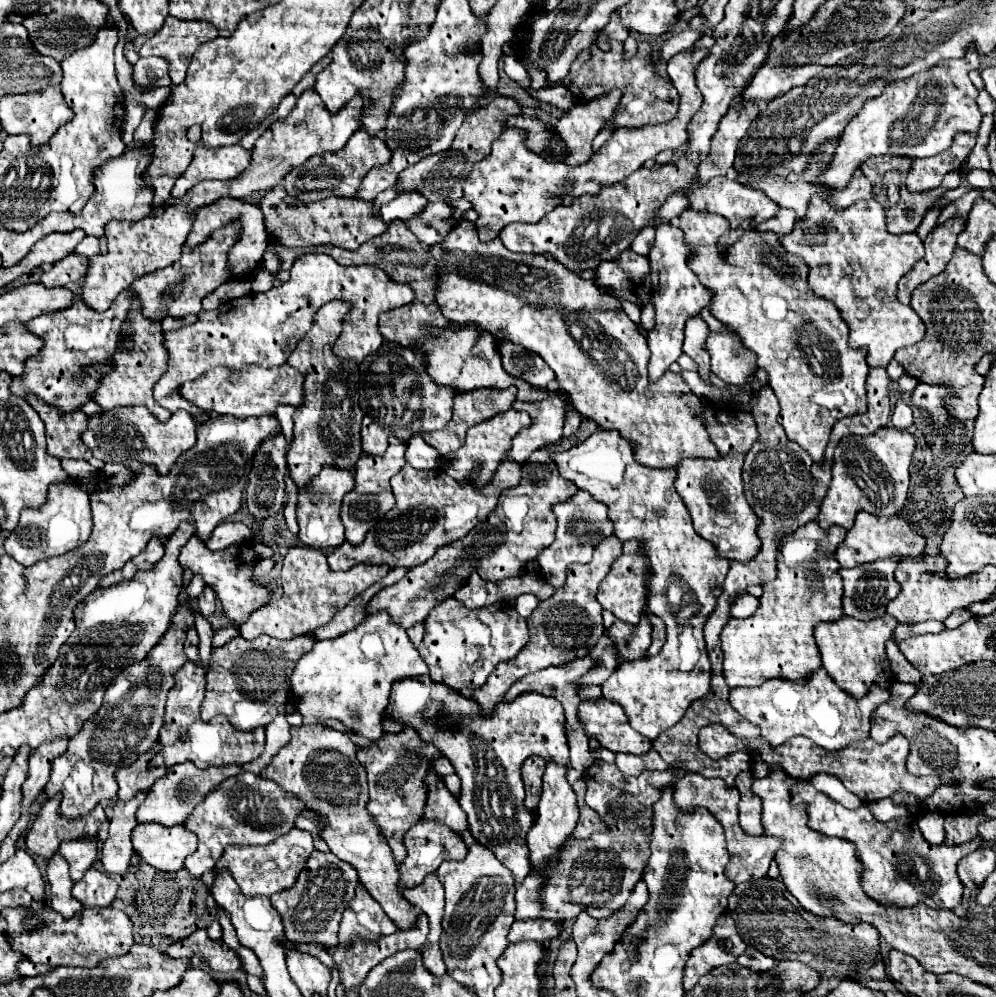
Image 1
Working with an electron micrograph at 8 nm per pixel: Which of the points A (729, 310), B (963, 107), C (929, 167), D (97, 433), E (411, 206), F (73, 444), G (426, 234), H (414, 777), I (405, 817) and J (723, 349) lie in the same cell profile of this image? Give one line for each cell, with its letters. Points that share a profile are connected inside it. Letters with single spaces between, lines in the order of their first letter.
A
B
C
D
E
F
G
H I
J

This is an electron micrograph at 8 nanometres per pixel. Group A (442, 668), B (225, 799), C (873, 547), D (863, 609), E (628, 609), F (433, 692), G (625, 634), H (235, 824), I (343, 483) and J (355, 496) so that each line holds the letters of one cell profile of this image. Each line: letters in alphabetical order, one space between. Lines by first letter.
A
B H
C
D
E
F
G
I
J

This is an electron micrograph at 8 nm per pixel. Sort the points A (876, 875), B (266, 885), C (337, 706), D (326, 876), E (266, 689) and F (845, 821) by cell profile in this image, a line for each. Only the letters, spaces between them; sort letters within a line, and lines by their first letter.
A F
B
C
D
E

